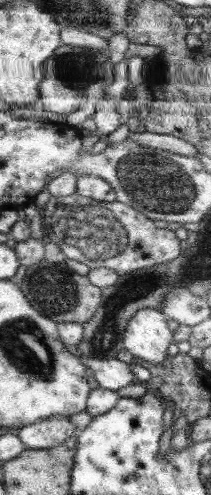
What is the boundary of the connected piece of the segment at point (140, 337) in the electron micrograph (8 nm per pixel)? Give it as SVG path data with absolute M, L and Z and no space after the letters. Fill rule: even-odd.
M152 308L139 309L129 319L122 339L122 347L144 362L160 365L166 359L166 345L172 333L166 327L164 314Z

